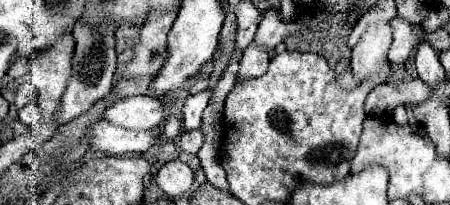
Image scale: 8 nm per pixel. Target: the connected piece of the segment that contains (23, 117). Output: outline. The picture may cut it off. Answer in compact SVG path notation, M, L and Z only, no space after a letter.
M30 103L30 105L22 107L20 113L18 113L18 119L22 123L26 123L28 127L36 127L38 121L40 121L40 109L38 109L38 105L36 103Z

